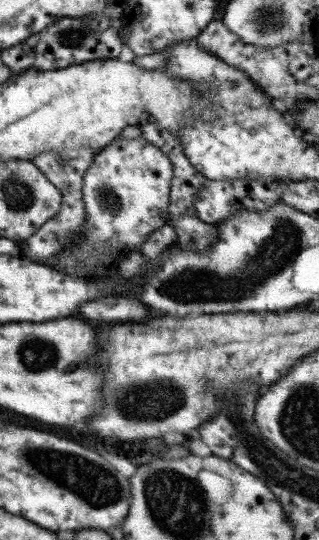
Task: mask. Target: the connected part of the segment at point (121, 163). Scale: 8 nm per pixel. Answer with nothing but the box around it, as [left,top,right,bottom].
[47,136,173,277]

